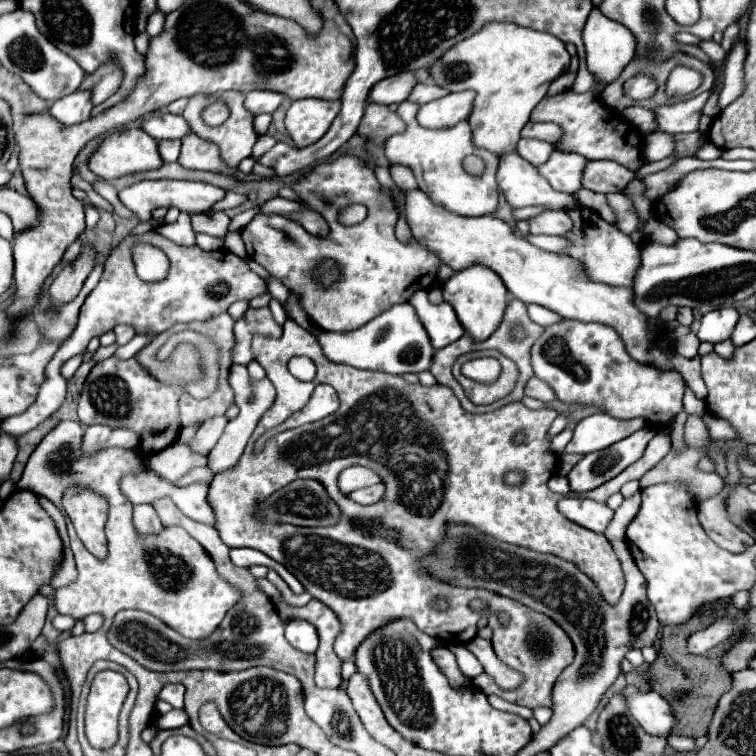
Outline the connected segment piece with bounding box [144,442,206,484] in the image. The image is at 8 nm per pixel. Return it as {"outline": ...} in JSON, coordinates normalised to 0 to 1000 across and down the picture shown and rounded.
{"outline":[[[233,585],[225,593],[193,606],[190,614],[198,622],[204,622],[209,630],[214,630],[217,635],[230,640],[233,635],[246,630],[254,619],[272,616],[272,606],[259,598],[251,598],[251,593],[246,587]]]}

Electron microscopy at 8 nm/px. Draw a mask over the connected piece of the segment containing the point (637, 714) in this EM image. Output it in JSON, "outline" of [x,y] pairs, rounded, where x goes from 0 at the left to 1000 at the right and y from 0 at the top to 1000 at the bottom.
{"outline":[[[828,907],[823,915],[831,923],[831,937],[844,958],[862,974],[884,976],[894,952],[886,931],[865,913],[847,913],[839,907]]]}

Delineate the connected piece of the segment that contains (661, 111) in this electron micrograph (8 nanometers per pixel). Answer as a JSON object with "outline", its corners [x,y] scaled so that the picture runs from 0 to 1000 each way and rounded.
{"outline":[[[939,122],[918,127],[905,135],[870,140],[868,143],[870,172],[876,172],[876,175],[921,175],[926,153],[929,153],[929,143],[931,143],[937,127],[939,127]]]}

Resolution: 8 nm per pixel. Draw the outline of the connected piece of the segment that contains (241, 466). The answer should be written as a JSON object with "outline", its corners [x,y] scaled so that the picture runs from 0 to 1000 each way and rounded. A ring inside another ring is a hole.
{"outline":[[[378,426],[378,429],[376,429],[376,442],[373,442],[373,447],[368,447],[368,450],[362,450],[362,447],[349,447],[349,444],[344,444],[344,442],[336,442],[336,447],[333,447],[333,466],[336,466],[339,476],[347,481],[347,487],[352,489],[357,505],[362,508],[362,513],[365,513],[365,529],[362,529],[362,534],[352,542],[352,548],[347,550],[347,556],[341,558],[341,563],[339,563],[339,569],[336,569],[336,574],[333,574],[333,579],[331,579],[331,585],[328,585],[328,590],[325,590],[325,595],[323,595],[323,601],[320,601],[320,608],[315,611],[315,616],[310,616],[310,619],[304,619],[304,622],[296,622],[294,627],[286,627],[283,635],[280,635],[280,640],[278,640],[275,661],[278,661],[278,669],[283,672],[283,680],[286,680],[286,701],[288,701],[288,706],[294,709],[294,717],[296,717],[299,722],[304,722],[304,725],[315,725],[315,722],[317,722],[317,725],[323,725],[323,722],[325,722],[325,725],[341,725],[341,728],[349,730],[352,735],[357,735],[357,738],[362,738],[365,743],[376,746],[378,754],[386,757],[386,759],[399,770],[399,775],[405,778],[405,783],[410,783],[410,786],[413,786],[415,791],[421,791],[423,796],[431,796],[434,804],[442,804],[442,810],[444,810],[444,812],[452,817],[452,823],[455,823],[455,833],[452,833],[452,839],[444,844],[442,851],[442,861],[448,870],[454,873],[463,870],[476,852],[479,852],[492,836],[497,836],[500,831],[505,831],[505,828],[511,828],[513,823],[526,820],[526,817],[540,817],[540,820],[545,820],[558,836],[569,839],[571,844],[587,847],[587,849],[590,849],[590,839],[595,839],[595,841],[606,839],[604,844],[610,849],[619,849],[630,841],[632,811],[620,803],[622,794],[619,794],[619,778],[601,778],[601,775],[585,772],[585,770],[574,767],[563,754],[556,754],[556,741],[558,741],[563,733],[569,733],[569,730],[574,728],[574,722],[585,714],[585,709],[587,709],[587,693],[595,690],[595,688],[601,688],[603,692],[622,690],[623,696],[634,698],[634,701],[642,706],[653,709],[656,714],[672,717],[672,720],[688,720],[688,722],[696,722],[696,725],[709,728],[709,730],[728,730],[728,733],[743,735],[743,738],[749,738],[749,741],[759,741],[759,743],[765,746],[765,750],[791,775],[798,791],[808,800],[816,799],[827,776],[827,765],[815,730],[812,730],[812,725],[810,725],[810,720],[804,717],[804,712],[802,712],[799,706],[788,706],[788,704],[783,704],[783,701],[778,701],[778,698],[770,698],[770,696],[754,690],[754,688],[738,675],[738,664],[741,664],[746,656],[743,656],[743,653],[733,653],[733,651],[725,646],[725,635],[733,630],[735,614],[738,614],[738,603],[733,603],[733,598],[730,598],[730,593],[728,593],[728,582],[725,582],[728,561],[730,561],[730,556],[738,550],[735,542],[701,542],[701,540],[696,540],[690,532],[683,532],[683,534],[664,537],[664,540],[659,540],[659,542],[653,542],[653,545],[646,545],[646,548],[622,548],[622,545],[616,545],[616,542],[608,537],[606,526],[601,524],[598,513],[593,513],[593,511],[574,508],[574,511],[566,513],[566,511],[558,511],[558,508],[542,508],[542,505],[537,505],[532,497],[519,497],[519,495],[505,495],[505,492],[492,492],[492,489],[474,489],[474,487],[466,487],[466,484],[458,484],[458,481],[442,481],[442,479],[431,476],[431,471],[429,471],[426,463],[421,460],[418,447],[415,447],[407,437],[399,437],[392,426]],[[386,471],[407,471],[410,476],[415,476],[415,481],[418,481],[418,487],[421,487],[421,495],[418,495],[418,500],[413,503],[413,511],[426,508],[426,505],[434,505],[437,511],[442,511],[442,516],[447,516],[450,540],[447,540],[444,548],[437,548],[437,550],[426,553],[423,558],[415,558],[415,561],[407,561],[407,563],[399,563],[399,566],[389,566],[389,569],[378,569],[378,571],[368,574],[365,579],[354,582],[354,587],[352,587],[352,593],[349,593],[347,601],[341,601],[341,603],[333,606],[333,590],[336,590],[336,585],[339,585],[352,569],[357,569],[357,566],[373,561],[378,553],[384,553],[389,545],[394,545],[394,542],[407,532],[407,526],[410,526],[410,521],[413,521],[413,516],[410,516],[413,511],[405,511],[405,505],[389,503],[386,495],[381,492],[378,479],[381,479]],[[688,569],[696,571],[696,585],[693,585],[693,587],[680,587],[677,579],[680,579],[680,574],[688,571]],[[468,614],[487,616],[487,619],[497,622],[497,624],[505,630],[505,635],[508,635],[508,640],[511,640],[511,656],[508,656],[500,667],[479,669],[479,667],[466,664],[458,653],[450,651],[450,646],[447,646],[447,630],[450,630],[450,624],[452,624],[455,619],[468,616]],[[680,622],[688,624],[688,627],[693,630],[693,635],[690,635],[688,640],[683,640],[683,643],[675,643],[675,640],[667,638],[667,627],[669,627],[669,624],[680,624]],[[392,632],[415,632],[415,635],[426,638],[426,640],[431,643],[434,653],[437,653],[437,656],[447,664],[447,669],[452,672],[452,690],[447,690],[444,696],[434,696],[434,698],[392,698],[392,696],[376,693],[376,690],[370,690],[370,693],[339,690],[336,669],[339,669],[341,664],[352,661],[360,651],[365,651],[365,648],[370,648],[373,643],[378,643],[378,640],[384,640],[386,635],[392,635]],[[317,680],[328,680],[328,683],[325,683],[325,693],[317,690]],[[468,685],[500,685],[505,693],[511,693],[511,698],[526,701],[526,706],[529,706],[529,720],[516,720],[516,714],[511,714],[511,712],[489,712],[487,706],[479,706],[474,698],[468,698],[468,690],[466,690]],[[585,788],[587,788],[590,794],[595,794],[595,804],[579,810],[571,799],[574,799],[577,791],[585,791]],[[615,817],[618,817],[618,820],[620,817],[620,820],[624,820],[620,823],[627,825],[627,829],[623,831],[623,833],[627,832],[623,841],[619,841],[619,837],[616,837],[619,835],[611,836],[611,831],[608,831],[608,823],[614,823],[614,820],[616,820]]]}

